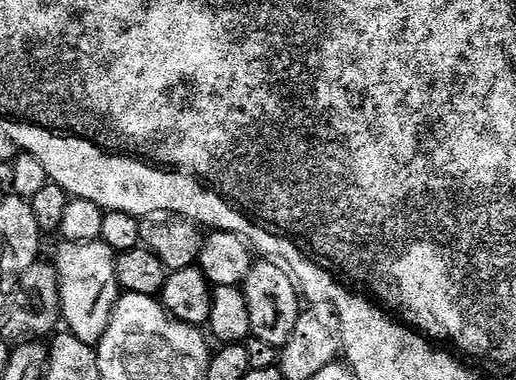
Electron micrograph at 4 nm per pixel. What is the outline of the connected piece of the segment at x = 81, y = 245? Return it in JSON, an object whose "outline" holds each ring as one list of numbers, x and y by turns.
{"outline":[[101,239,90,242,64,240,61,245,61,248,56,252,56,257,54,257,54,263,60,283,60,311,63,323,72,335,78,337,82,342,95,346,100,343,102,334,106,334,106,326,110,324,114,306,120,301,122,295,116,273,117,253,113,252,110,246,106,246]]}

